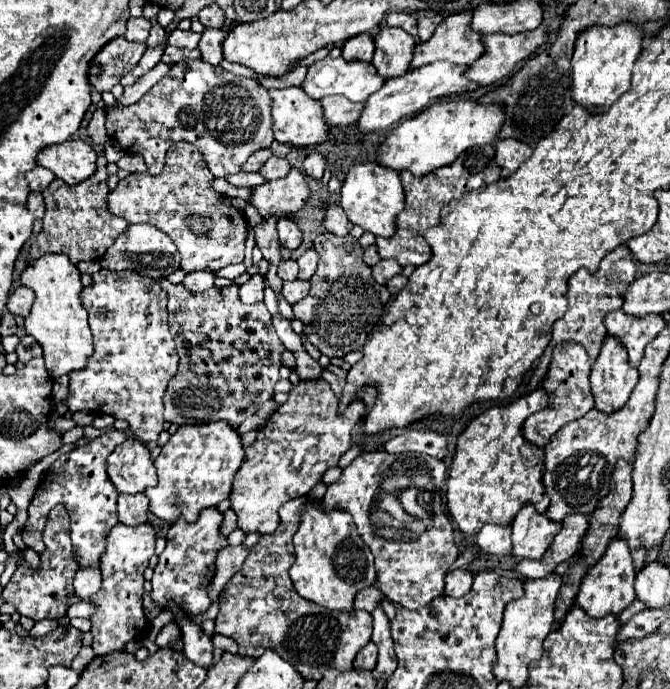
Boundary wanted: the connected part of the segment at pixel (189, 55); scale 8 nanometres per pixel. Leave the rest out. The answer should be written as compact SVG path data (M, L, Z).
M166 46L164 54L162 54L164 64L176 64L176 62L182 62L182 60L192 60L192 58L200 58L200 52L198 50L184 50L184 48Z

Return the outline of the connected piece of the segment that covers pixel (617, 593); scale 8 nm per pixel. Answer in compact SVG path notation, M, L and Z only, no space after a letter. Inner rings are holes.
M620 536L612 538L604 556L586 570L578 596L576 596L576 604L592 618L602 618L606 614L620 614L634 598L634 566L632 566L632 556L630 556L630 548L628 542Z

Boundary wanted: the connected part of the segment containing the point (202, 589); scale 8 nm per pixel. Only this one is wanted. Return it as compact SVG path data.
M210 506L200 512L200 518L196 522L186 522L186 520L176 520L168 534L166 534L166 548L160 554L160 562L154 568L152 576L152 600L162 608L168 610L168 602L176 602L176 606L184 612L190 614L202 614L210 608L210 586L212 578L210 576L210 566L216 562L216 556L222 548L228 546L228 538L220 532L224 514L216 508Z

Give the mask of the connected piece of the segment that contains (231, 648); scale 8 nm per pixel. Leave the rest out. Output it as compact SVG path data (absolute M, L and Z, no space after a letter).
M216 634L216 636L212 636L212 642L214 642L214 648L220 648L220 650L224 650L224 652L238 652L236 640L232 640L232 638L228 638L228 636Z

